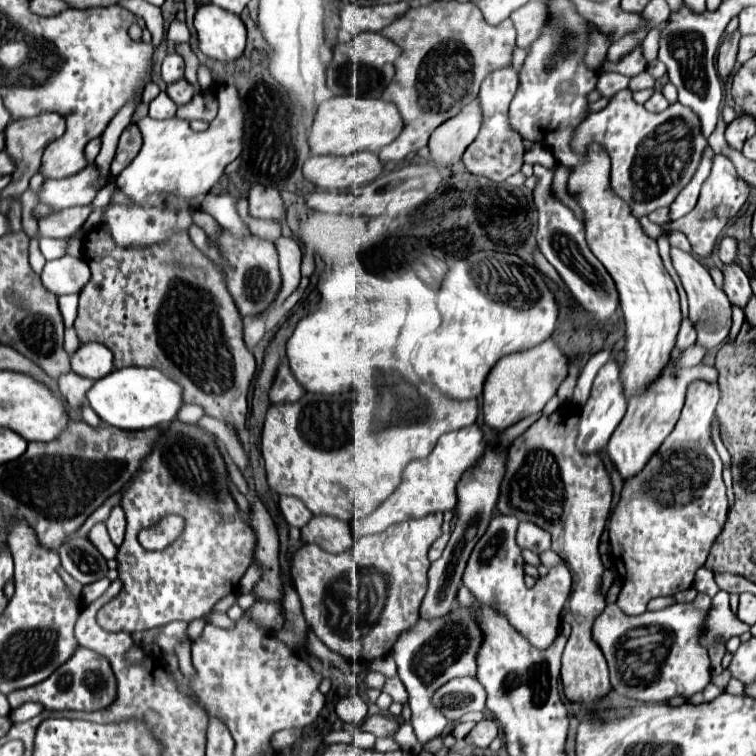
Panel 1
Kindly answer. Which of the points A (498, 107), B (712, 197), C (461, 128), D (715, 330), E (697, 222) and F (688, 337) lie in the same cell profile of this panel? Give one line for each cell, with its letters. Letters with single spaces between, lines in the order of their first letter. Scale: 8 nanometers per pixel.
A
B E
C
D
F

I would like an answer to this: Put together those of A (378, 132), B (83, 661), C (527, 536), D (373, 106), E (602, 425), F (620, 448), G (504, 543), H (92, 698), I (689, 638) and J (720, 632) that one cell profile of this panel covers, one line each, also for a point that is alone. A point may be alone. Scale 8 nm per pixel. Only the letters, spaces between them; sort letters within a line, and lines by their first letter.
A D
B H
C
E
F
G
I
J

